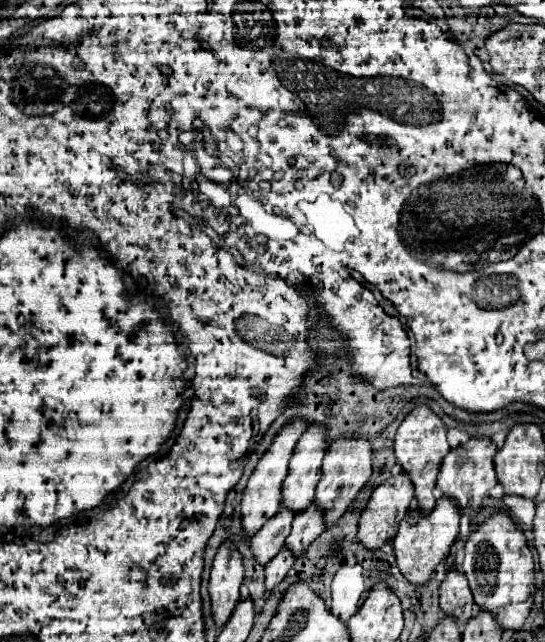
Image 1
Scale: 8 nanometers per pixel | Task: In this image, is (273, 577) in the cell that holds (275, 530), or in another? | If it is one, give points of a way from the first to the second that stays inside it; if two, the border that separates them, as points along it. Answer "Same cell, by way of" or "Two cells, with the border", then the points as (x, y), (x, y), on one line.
Two cells, with the border (265, 568), (266, 565), (270, 561), (272, 561), (272, 559), (275, 559), (278, 556), (278, 553), (280, 553), (280, 551), (284, 547)

